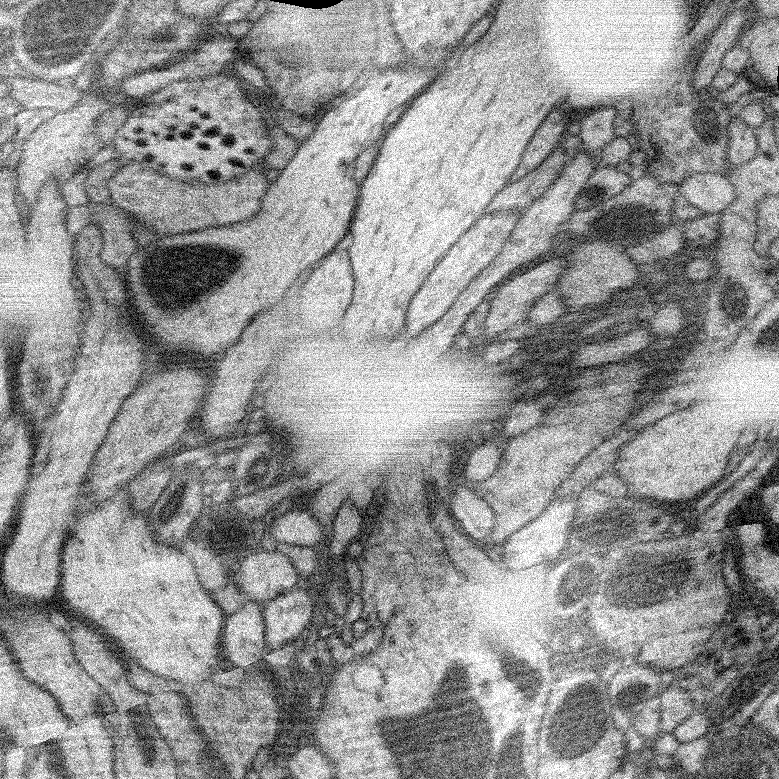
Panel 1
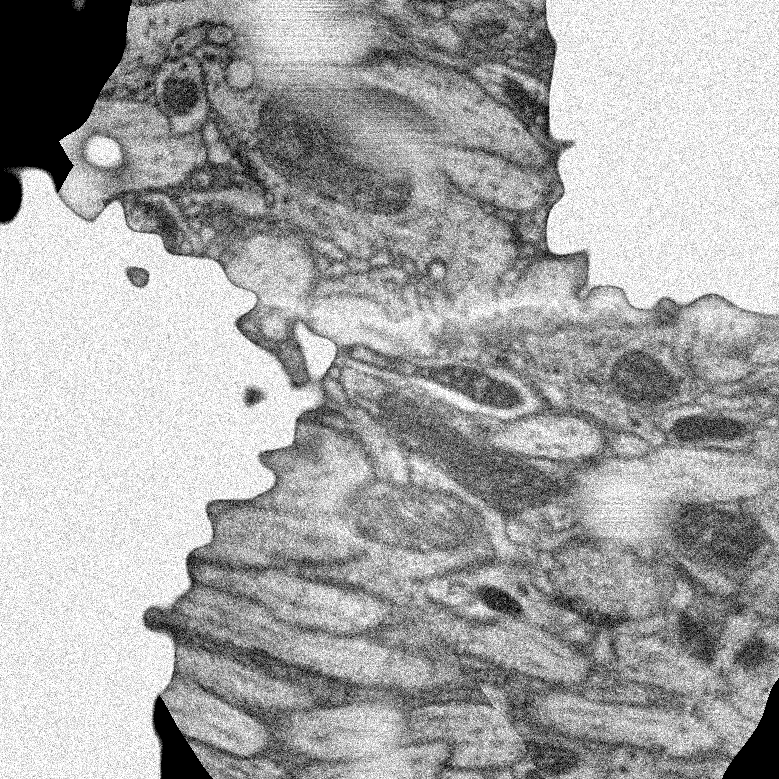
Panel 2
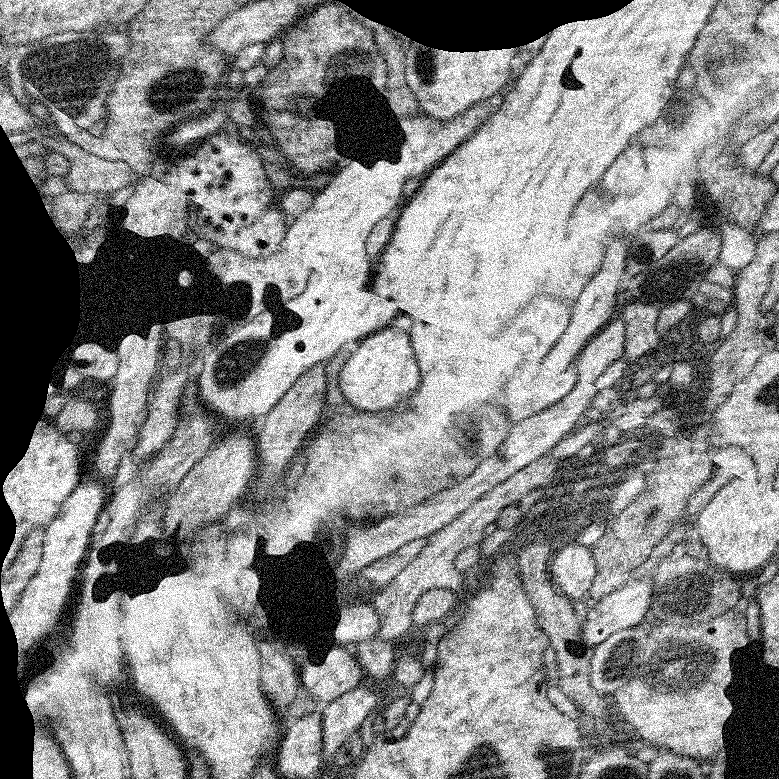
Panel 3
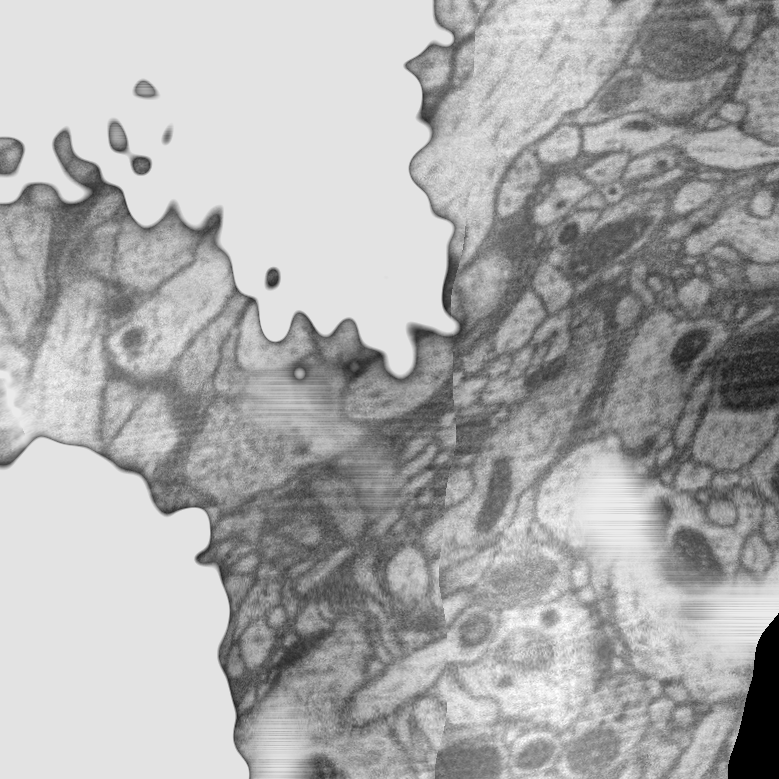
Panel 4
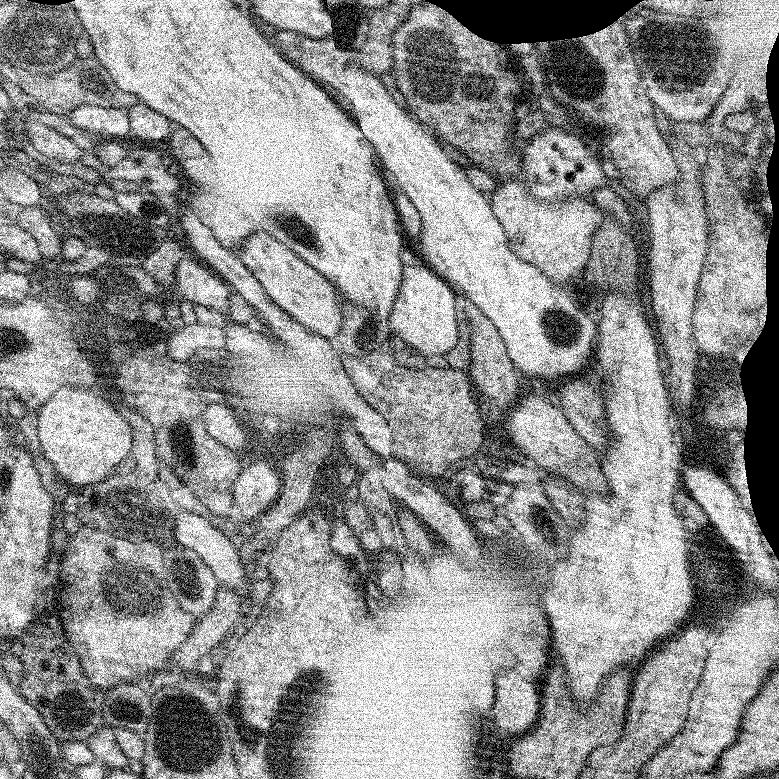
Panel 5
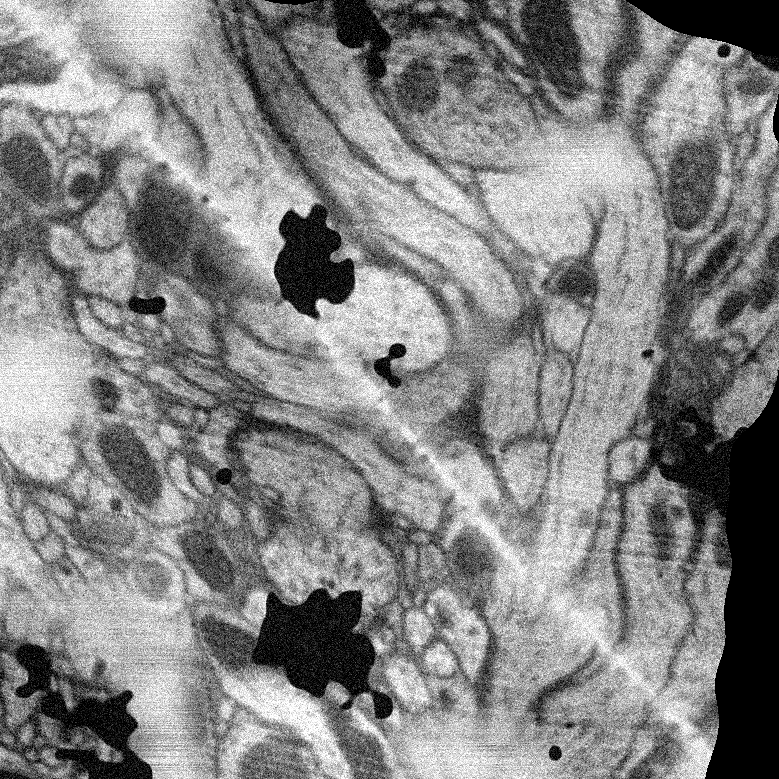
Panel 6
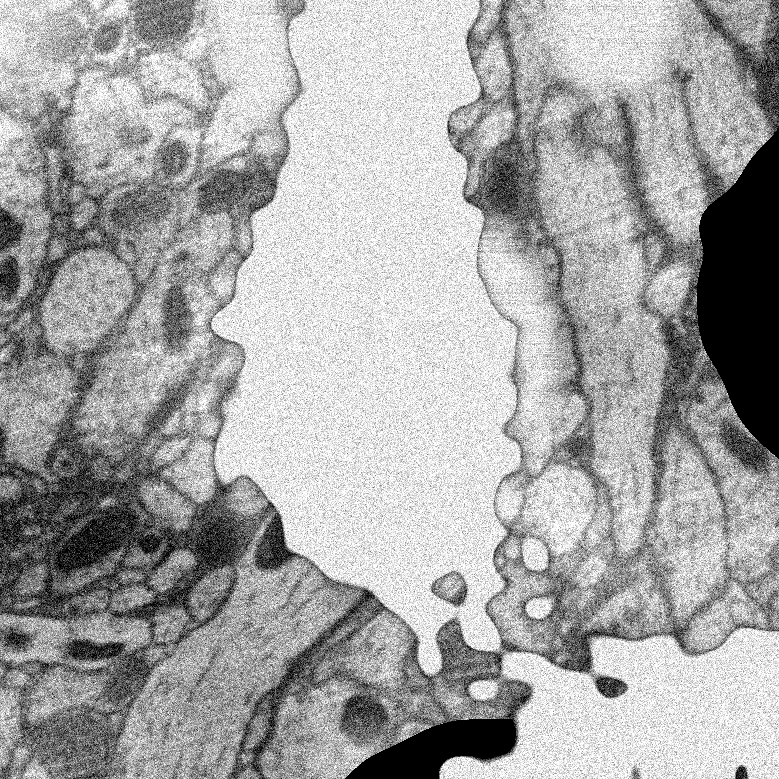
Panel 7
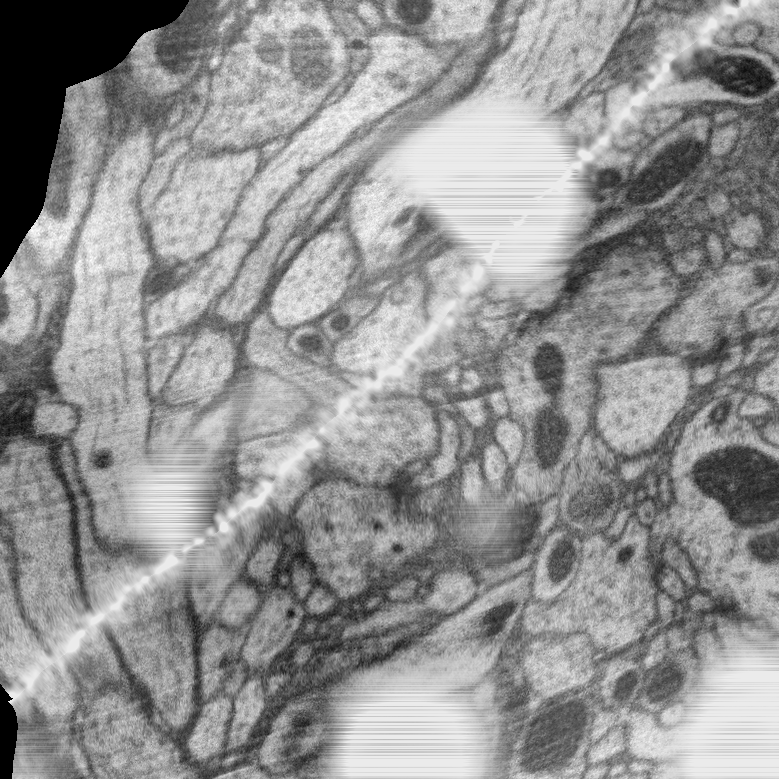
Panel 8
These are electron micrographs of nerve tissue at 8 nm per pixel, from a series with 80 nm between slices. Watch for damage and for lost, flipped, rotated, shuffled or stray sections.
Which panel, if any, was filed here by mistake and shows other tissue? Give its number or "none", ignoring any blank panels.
2

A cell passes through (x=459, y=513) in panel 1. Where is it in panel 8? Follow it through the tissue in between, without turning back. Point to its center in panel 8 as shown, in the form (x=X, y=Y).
(x=494, y=461)

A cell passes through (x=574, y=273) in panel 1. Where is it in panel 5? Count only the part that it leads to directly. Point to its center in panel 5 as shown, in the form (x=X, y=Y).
(x=160, y=263)

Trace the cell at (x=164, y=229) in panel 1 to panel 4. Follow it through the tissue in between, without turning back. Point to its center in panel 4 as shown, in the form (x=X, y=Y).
(x=159, y=238)

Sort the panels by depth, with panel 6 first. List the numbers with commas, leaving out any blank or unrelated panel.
6, 8, 7, 4, 5, 3, 1

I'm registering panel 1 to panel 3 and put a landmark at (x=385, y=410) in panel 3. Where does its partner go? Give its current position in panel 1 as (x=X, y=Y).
(x=334, y=326)

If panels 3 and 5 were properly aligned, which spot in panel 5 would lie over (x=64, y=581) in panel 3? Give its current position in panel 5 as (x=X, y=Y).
(x=742, y=560)

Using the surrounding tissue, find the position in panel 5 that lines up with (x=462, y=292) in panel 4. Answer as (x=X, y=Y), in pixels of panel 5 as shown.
(x=256, y=242)

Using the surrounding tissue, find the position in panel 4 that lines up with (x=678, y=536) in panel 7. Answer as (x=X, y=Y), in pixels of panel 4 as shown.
(x=30, y=205)

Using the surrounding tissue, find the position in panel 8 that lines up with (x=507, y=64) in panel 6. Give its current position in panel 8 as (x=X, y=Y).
(x=233, y=36)

